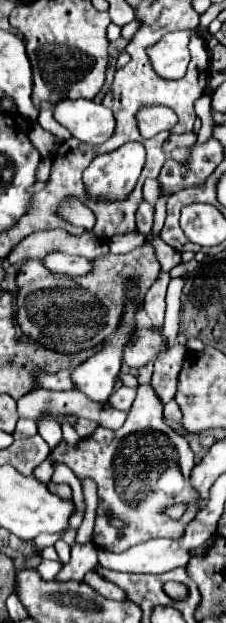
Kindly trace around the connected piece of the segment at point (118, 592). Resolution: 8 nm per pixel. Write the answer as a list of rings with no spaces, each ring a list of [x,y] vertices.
[[[90,572],[90,586],[92,586],[98,594],[102,594],[104,598],[110,598],[110,600],[126,600],[126,592],[124,592],[120,586],[116,586],[114,582],[102,578],[102,576],[96,574],[96,572]]]

